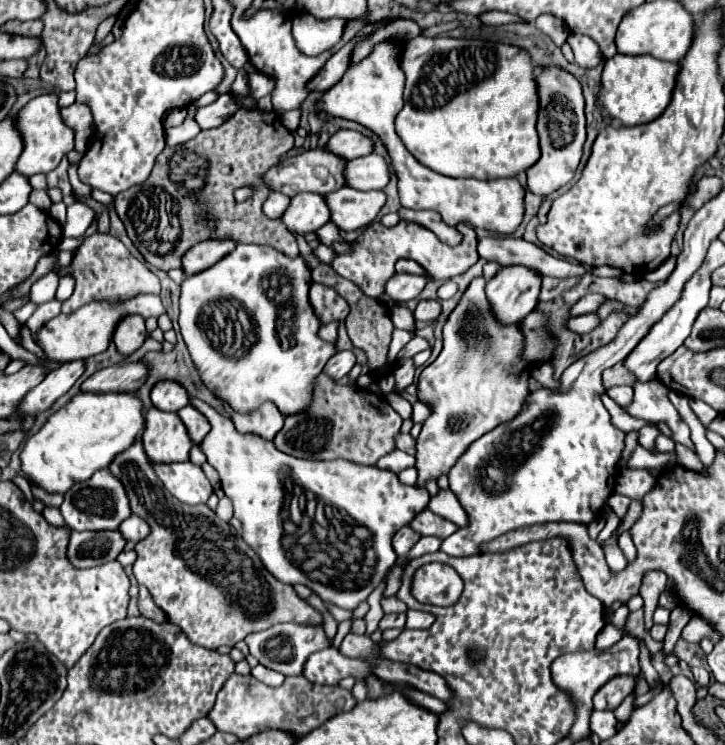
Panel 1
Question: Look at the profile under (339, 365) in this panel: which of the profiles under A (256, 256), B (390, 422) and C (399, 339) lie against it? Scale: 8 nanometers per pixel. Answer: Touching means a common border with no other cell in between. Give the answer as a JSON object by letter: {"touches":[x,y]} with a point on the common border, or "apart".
{"A":{"touches":[328,360]},"B":{"touches":[329,376]},"C":"apart"}

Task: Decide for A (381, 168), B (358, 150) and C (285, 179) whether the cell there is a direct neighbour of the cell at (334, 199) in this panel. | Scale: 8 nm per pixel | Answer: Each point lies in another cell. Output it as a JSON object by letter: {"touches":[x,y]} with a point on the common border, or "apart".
{"A":{"touches":[364,190]},"B":"apart","C":{"touches":[336,190]}}

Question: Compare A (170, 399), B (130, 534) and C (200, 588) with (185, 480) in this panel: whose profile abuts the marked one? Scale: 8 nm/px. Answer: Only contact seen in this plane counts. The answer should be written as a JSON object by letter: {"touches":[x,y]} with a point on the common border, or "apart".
{"A":"apart","B":"apart","C":{"touches":[170,492]}}

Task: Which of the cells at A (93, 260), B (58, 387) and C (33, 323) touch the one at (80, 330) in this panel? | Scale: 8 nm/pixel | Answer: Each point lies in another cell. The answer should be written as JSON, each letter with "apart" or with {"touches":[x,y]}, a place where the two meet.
{"A":{"touches":[110,301]},"B":{"touches":[72,360]},"C":{"touches":[43,325]}}

